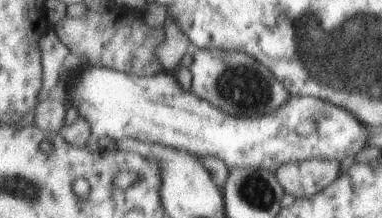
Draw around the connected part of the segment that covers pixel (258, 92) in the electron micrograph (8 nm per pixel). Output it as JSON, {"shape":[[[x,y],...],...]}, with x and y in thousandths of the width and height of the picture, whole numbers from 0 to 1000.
{"shape":[[[518,220],[497,317],[508,422],[605,528],[691,532],[743,491],[762,454],[762,417],[730,353],[647,243]]]}

